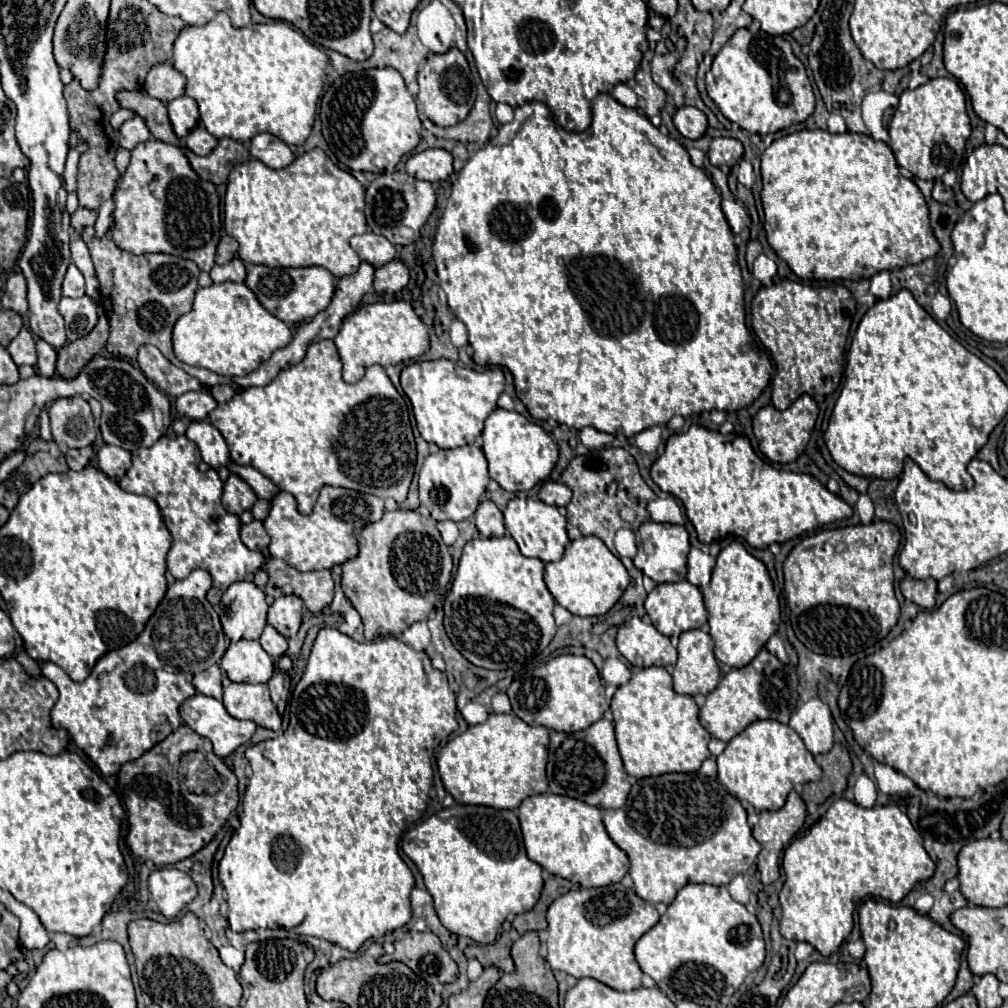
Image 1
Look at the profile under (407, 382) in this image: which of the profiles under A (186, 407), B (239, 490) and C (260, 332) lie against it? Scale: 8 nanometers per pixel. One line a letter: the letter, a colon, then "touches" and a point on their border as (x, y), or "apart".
A: apart
B: apart
C: apart

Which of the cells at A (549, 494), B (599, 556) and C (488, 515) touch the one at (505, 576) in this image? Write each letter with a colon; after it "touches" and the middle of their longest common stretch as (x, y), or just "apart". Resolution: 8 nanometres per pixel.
A: apart
B: touches (546, 585)
C: touches (493, 536)

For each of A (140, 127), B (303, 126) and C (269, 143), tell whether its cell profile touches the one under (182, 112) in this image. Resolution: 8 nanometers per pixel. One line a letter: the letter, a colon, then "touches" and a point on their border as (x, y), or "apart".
A: apart
B: touches (197, 105)
C: apart

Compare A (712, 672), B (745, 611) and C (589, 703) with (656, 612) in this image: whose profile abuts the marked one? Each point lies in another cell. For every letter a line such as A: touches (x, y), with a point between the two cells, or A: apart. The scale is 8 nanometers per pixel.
A: touches (686, 631)
B: touches (705, 607)
C: apart

